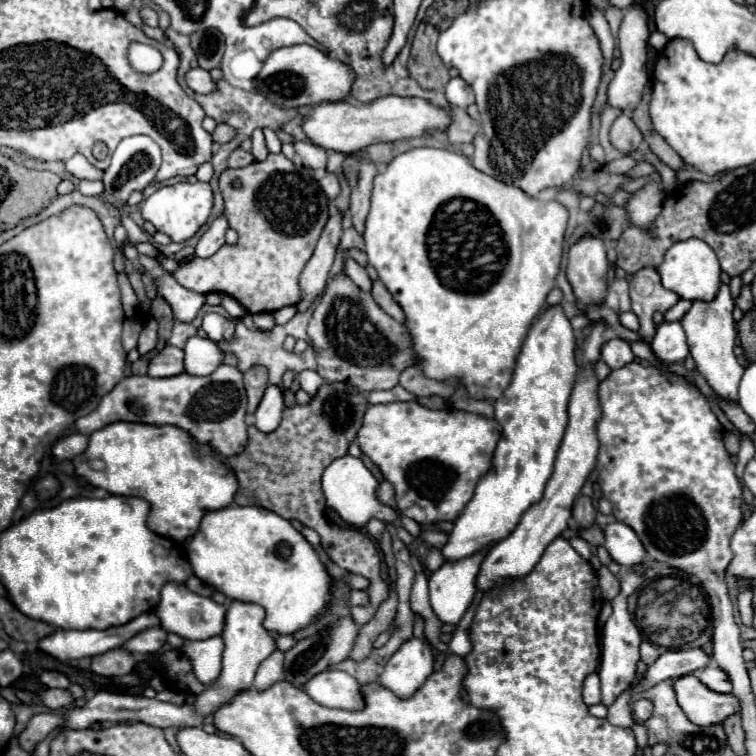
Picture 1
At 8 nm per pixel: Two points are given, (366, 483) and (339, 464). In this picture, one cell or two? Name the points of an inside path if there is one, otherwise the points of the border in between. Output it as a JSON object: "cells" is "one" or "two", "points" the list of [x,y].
{"cells":"one","points":[[345,470]]}

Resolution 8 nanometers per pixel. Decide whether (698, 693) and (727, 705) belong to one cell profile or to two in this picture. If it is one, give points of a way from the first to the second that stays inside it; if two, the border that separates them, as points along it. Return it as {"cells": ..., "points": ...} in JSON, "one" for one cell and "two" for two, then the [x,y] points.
{"cells":"one","points":[[727,702]]}

